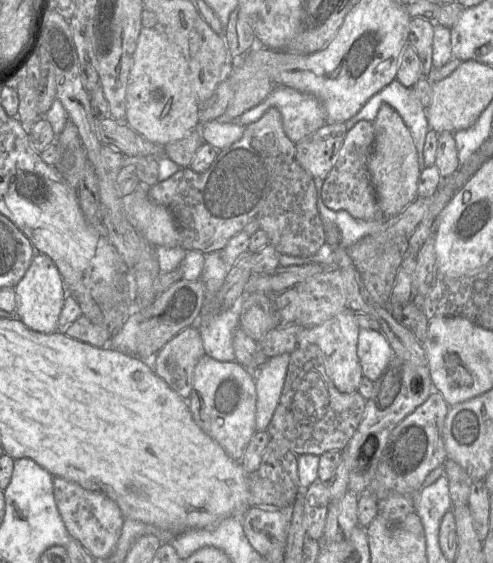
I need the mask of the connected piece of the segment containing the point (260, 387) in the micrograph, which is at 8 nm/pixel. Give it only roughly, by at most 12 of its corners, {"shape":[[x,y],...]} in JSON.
{"shape":[[290,354],[268,358],[255,377],[256,429],[279,403]]}

